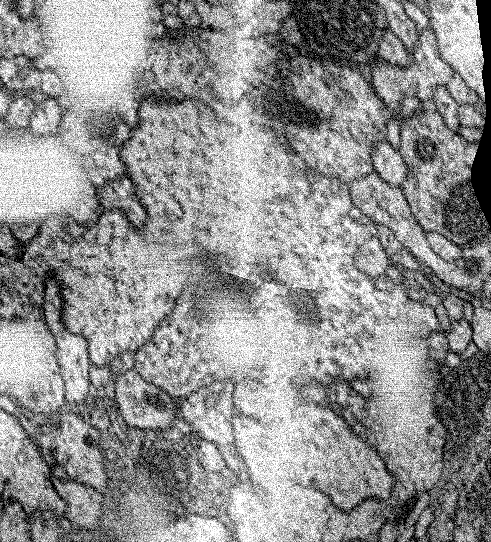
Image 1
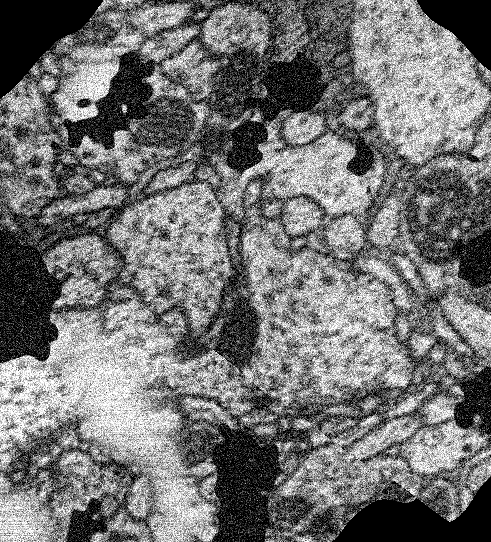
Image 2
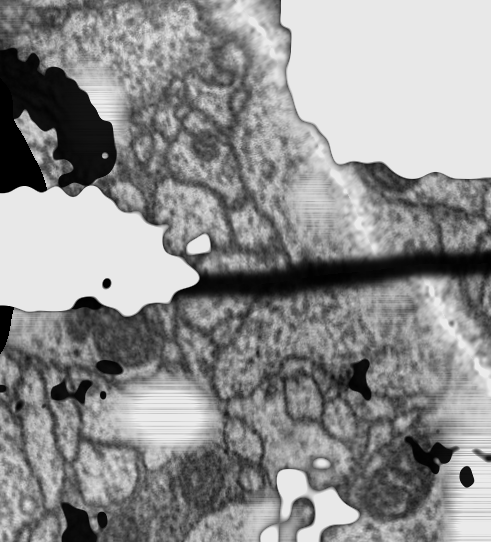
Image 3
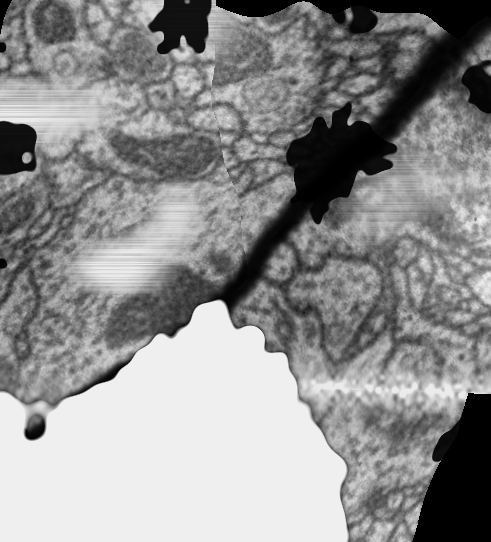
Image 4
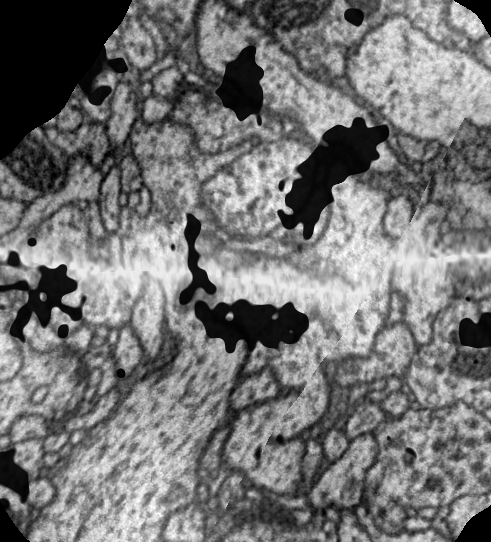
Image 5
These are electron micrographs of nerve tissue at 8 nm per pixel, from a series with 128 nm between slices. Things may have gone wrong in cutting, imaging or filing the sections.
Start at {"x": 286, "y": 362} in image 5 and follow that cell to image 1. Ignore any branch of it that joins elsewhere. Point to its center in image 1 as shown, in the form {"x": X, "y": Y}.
{"x": 116, "y": 285}

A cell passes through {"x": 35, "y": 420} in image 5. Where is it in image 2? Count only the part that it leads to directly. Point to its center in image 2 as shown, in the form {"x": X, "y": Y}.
{"x": 43, "y": 486}

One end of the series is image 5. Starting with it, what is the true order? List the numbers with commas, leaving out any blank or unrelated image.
5, 2, 3, 4, 1

